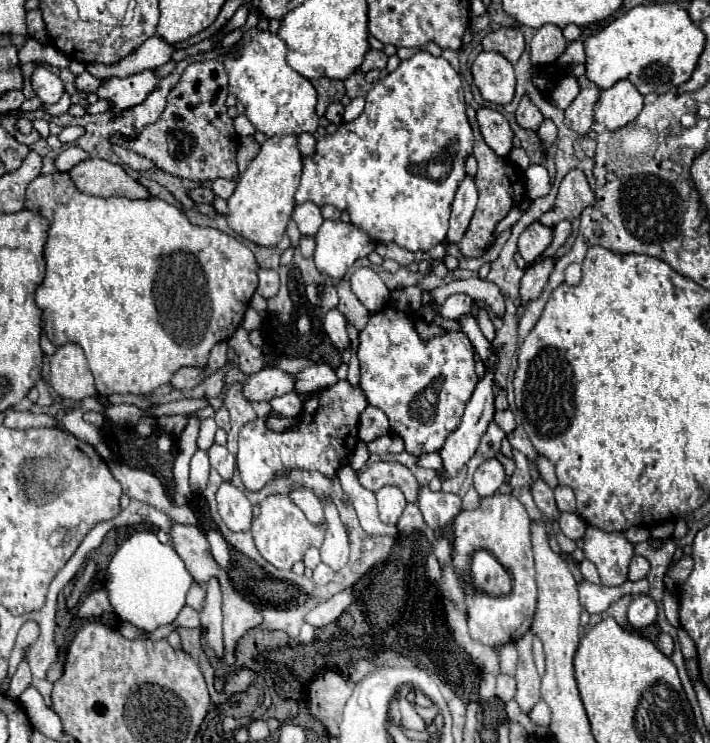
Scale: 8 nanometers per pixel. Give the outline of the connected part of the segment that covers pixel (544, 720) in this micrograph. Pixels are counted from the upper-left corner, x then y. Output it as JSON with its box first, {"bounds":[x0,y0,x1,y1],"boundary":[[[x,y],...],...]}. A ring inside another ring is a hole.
{"bounds":[530,700,550,726],"boundary":[[[540,700],[532,710],[530,710],[530,720],[532,724],[538,724],[538,726],[548,726],[550,724],[550,708],[544,700]]]}

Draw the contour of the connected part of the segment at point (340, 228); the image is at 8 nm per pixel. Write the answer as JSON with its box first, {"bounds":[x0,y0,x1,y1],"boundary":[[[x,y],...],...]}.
{"bounds":[314,220,374,282],"boundary":[[[324,220],[316,232],[314,262],[320,274],[340,282],[348,268],[374,250],[374,242],[366,232],[354,228],[352,224]]]}

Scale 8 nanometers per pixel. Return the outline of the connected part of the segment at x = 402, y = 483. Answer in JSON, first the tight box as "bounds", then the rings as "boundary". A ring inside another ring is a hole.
{"bounds":[360,460,420,502],"boundary":[[[378,460],[372,466],[368,466],[360,476],[360,484],[372,492],[378,492],[382,486],[398,486],[408,502],[416,502],[420,484],[412,476],[412,472],[402,466],[400,462],[384,462]]]}

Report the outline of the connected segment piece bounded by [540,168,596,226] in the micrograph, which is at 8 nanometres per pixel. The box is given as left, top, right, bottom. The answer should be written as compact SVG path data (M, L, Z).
M574 168L564 176L552 210L544 212L540 216L540 222L546 226L554 226L560 220L574 220L582 214L584 208L592 206L594 200L596 200L594 192L592 192L584 172Z

